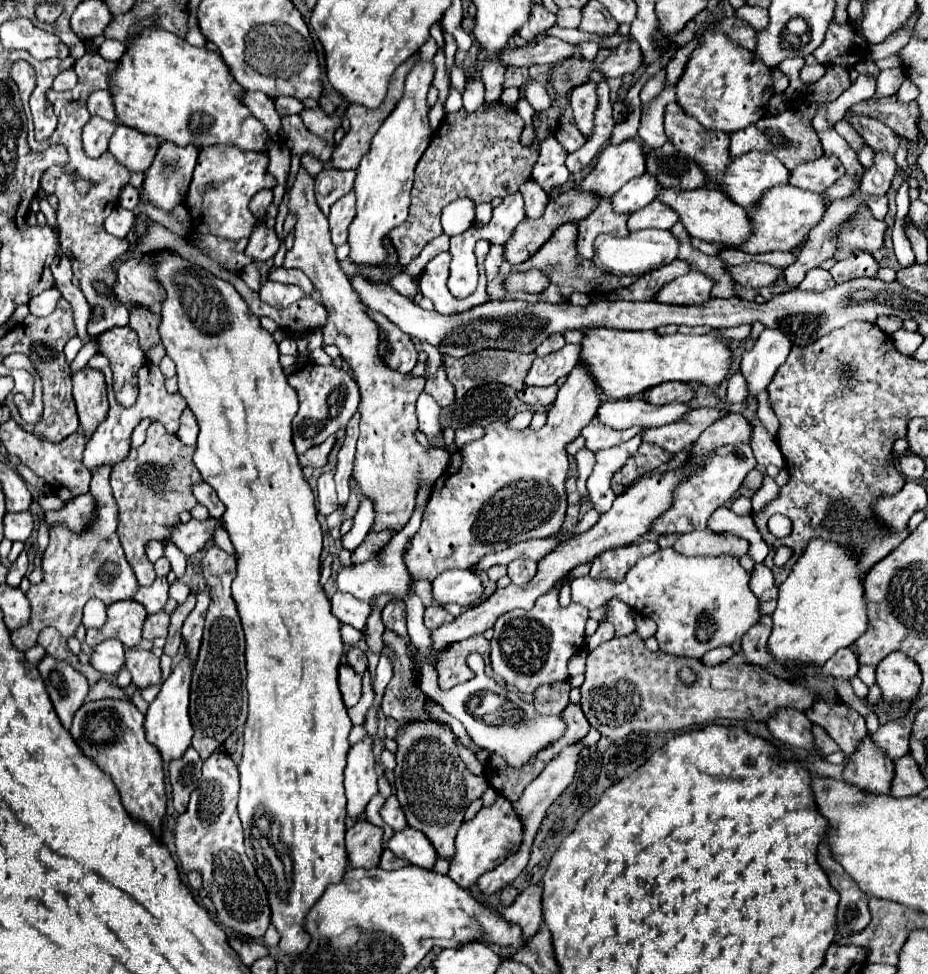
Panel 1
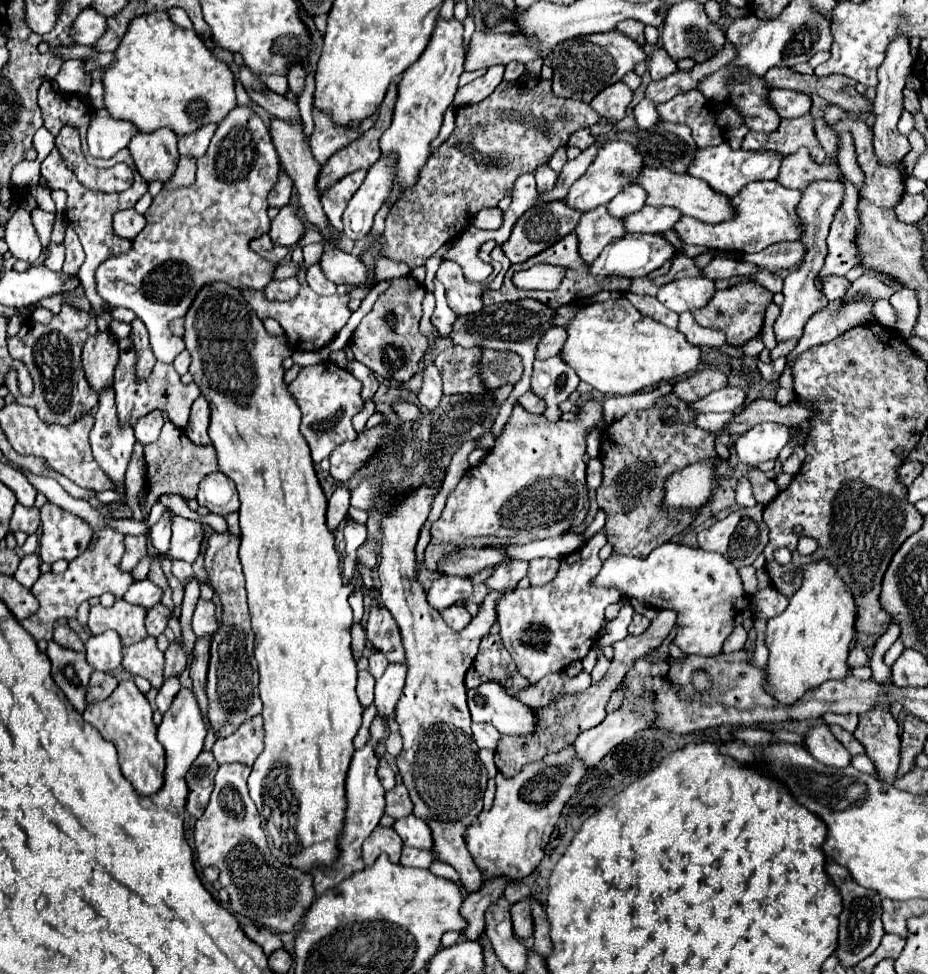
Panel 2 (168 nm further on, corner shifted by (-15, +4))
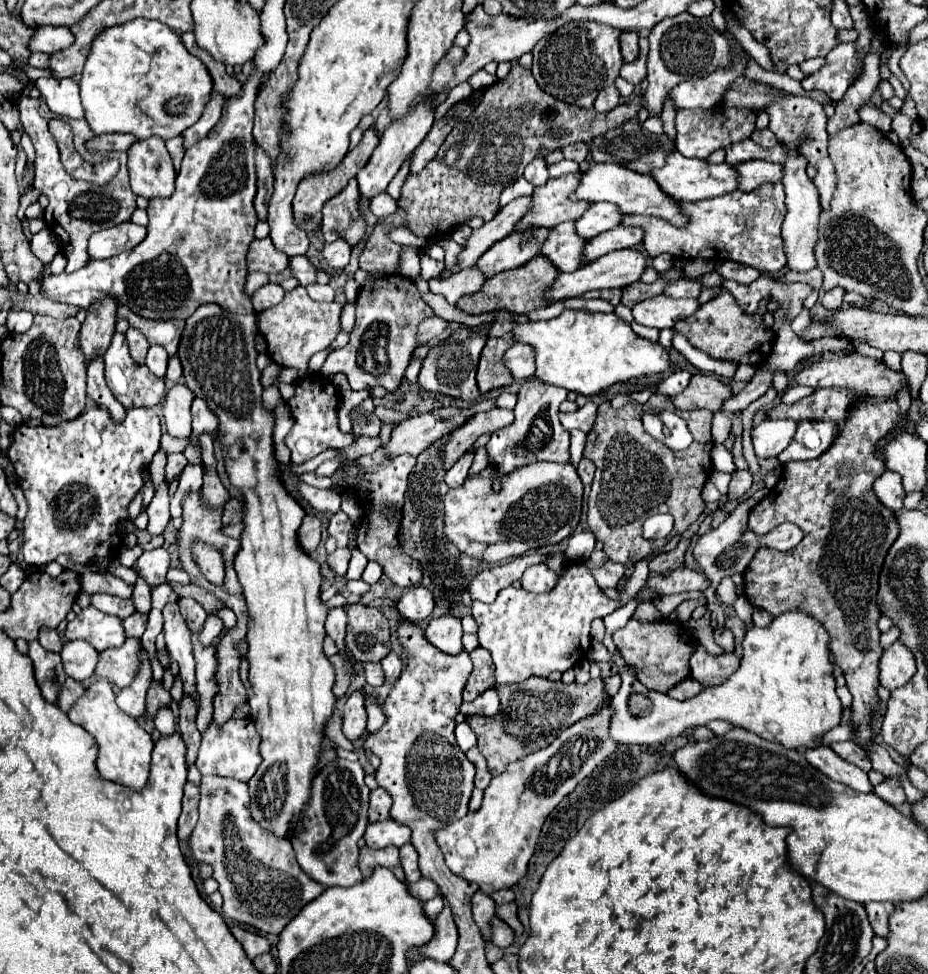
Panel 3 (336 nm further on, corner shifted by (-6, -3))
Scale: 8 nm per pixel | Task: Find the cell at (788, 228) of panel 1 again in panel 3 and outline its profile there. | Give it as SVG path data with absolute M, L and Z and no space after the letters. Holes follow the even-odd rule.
M766 183L766 187L756 187L750 193L734 191L718 199L702 199L702 203L678 201L680 211L688 215L688 223L684 227L674 227L658 217L644 217L644 215L624 215L620 225L642 227L644 231L642 247L648 257L658 257L662 253L668 253L674 259L700 257L714 263L734 259L762 273L764 271L774 273L786 265L786 253L782 251L782 235L780 235L780 227L786 215L784 199L786 195L782 183Z

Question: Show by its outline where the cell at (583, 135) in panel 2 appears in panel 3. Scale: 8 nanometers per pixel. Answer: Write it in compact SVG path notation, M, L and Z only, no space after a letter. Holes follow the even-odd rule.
M574 143L574 145L564 147L562 153L564 153L566 159L572 159L576 163L584 163L586 157L588 157L588 145L586 143Z

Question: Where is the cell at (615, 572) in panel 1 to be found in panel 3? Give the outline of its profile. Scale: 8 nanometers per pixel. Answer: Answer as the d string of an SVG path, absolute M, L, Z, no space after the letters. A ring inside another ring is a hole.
M654 393L646 405L626 403L626 407L622 407L618 411L614 411L610 407L610 403L604 401L598 407L598 417L596 417L596 423L594 423L592 431L586 435L584 457L594 461L594 465L596 465L596 477L594 477L590 501L588 501L588 525L590 525L590 531L594 533L594 537L604 543L604 553L612 561L624 563L626 567L634 567L636 561L644 559L648 553L652 553L656 549L656 541L650 541L650 539L642 537L642 523L650 515L670 513L676 521L676 533L684 533L700 517L700 513L706 507L706 503L700 499L700 491L702 491L706 479L712 473L712 447L714 447L714 441L712 441L712 435L710 435L712 413L706 411L706 409L676 411L688 423L688 429L690 429L694 441L684 451L672 451L664 443L656 441L654 437L650 437L644 431L642 415L650 409L674 411L674 405L672 405L670 397L660 395L660 393Z

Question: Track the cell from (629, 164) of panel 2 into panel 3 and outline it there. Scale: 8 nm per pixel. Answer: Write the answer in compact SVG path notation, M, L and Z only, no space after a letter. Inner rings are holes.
M564 175L560 179L548 179L546 185L536 187L532 193L532 207L516 223L514 231L522 233L528 227L552 229L564 221L576 221L588 207L588 201L570 201L568 195L578 187L578 175Z

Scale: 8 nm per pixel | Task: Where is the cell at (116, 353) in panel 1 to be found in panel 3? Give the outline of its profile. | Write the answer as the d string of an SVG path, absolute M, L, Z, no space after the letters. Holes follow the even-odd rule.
M130 327L130 329L126 331L126 339L128 339L128 347L130 347L132 359L134 359L136 363L144 363L146 353L148 353L148 349L150 349L148 339L146 339L138 329L134 329L134 327Z

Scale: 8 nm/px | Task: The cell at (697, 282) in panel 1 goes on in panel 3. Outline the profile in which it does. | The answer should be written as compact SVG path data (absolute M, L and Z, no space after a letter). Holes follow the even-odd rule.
M656 295L644 299L632 307L632 317L636 323L646 327L674 327L676 321L690 317L698 309L696 299L672 299L668 295Z

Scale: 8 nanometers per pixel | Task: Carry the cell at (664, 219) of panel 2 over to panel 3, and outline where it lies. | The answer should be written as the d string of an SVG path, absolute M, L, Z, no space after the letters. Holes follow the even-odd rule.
M614 227L610 231L604 231L602 235L590 239L582 251L582 263L592 263L594 259L618 251L624 247L636 247L642 241L642 229L638 227Z

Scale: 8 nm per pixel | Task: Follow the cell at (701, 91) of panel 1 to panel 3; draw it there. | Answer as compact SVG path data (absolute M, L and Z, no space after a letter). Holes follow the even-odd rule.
M756 129L750 139L762 147L774 147L774 143L780 143L770 129Z

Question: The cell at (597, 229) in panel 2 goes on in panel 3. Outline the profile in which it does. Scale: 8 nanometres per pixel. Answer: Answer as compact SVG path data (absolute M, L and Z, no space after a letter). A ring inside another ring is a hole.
M566 221L550 229L546 243L540 249L540 255L550 259L554 267L562 273L572 273L580 267L580 255L586 245L586 239L578 239L574 223Z

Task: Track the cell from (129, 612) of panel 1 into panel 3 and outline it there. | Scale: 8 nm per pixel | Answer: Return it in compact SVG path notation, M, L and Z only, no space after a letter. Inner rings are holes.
M94 607L82 609L72 621L68 621L64 635L70 641L72 639L84 639L96 651L120 647L126 639L122 621L118 617L96 611Z

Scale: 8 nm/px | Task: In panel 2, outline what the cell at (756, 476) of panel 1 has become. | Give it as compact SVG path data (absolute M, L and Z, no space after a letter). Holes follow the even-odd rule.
M753 468L749 470L749 482L753 484L753 494L757 498L759 504L769 504L777 494L779 494L779 488L775 484L775 480L769 480L765 476L765 472L761 472L759 468Z

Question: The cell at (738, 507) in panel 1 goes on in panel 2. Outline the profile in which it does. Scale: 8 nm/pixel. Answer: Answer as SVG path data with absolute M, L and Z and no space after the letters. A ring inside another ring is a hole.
M741 478L739 480L739 486L737 486L735 492L737 492L737 504L741 508L751 508L751 506L757 504L755 502L755 496L753 496L753 488L751 488L751 484L749 484L747 478Z

